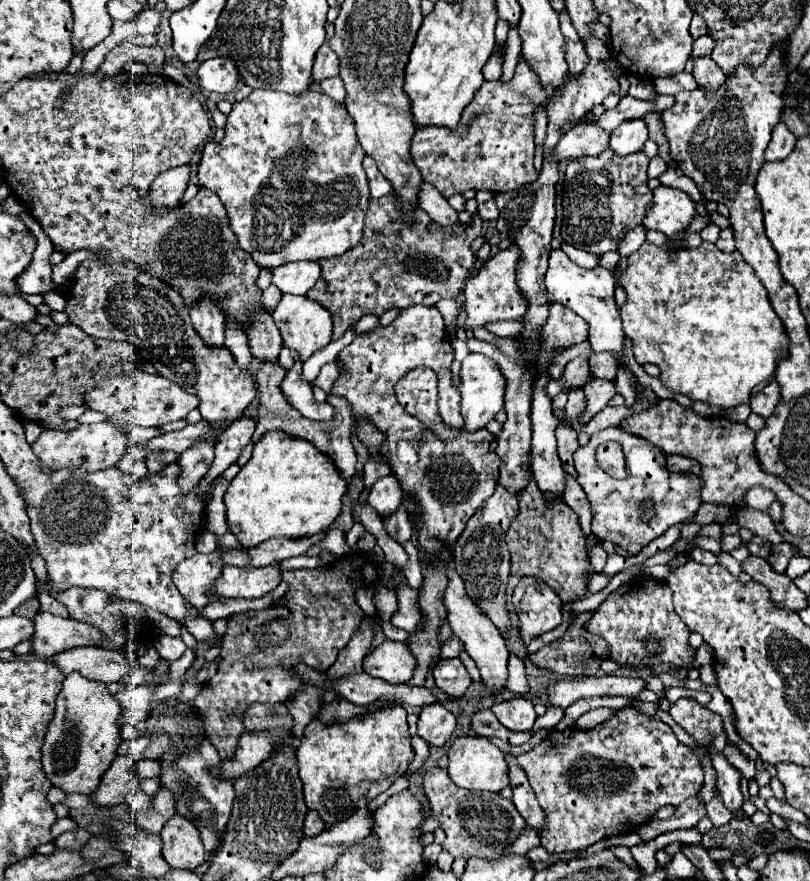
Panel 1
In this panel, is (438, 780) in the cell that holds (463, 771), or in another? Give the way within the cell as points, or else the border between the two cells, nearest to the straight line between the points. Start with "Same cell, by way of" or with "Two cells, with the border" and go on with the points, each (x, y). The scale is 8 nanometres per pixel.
Two cells, with the border (446, 769), (447, 773), (449, 774), (449, 777), (451, 778), (451, 781), (453, 781), (455, 785), (458, 785), (463, 789), (478, 792), (500, 793)

